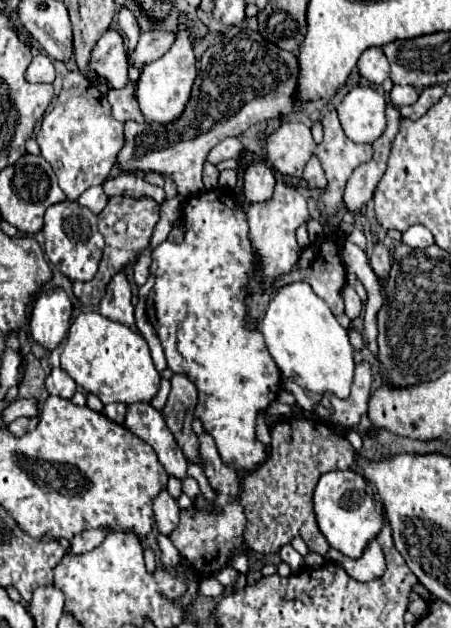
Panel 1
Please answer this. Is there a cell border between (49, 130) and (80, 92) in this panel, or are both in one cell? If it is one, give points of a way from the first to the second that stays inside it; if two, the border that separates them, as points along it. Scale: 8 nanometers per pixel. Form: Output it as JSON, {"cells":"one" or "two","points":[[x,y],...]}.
{"cells":"one","points":[[51,135]]}

